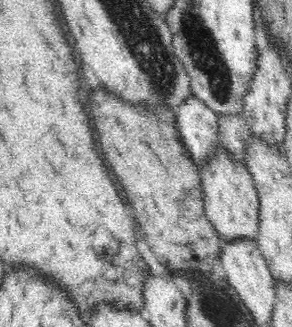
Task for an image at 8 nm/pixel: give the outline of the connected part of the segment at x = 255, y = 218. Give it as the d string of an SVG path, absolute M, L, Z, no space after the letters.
M218 144L214 158L201 166L201 182L206 216L222 242L239 238L256 241L259 229L259 196L244 163L231 158L221 144Z

